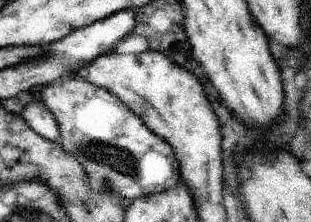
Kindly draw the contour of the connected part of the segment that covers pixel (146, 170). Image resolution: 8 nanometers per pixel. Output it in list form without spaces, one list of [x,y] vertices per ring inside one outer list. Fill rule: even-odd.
[[[77,77],[67,78],[64,80],[62,85],[46,84],[46,87],[42,89],[41,102],[48,107],[48,109],[52,112],[52,115],[54,115],[56,118],[60,134],[58,142],[61,144],[62,149],[64,149],[66,153],[72,155],[72,157],[74,157],[74,159],[76,159],[76,161],[78,161],[78,163],[84,167],[84,171],[86,171],[86,175],[88,175],[88,183],[90,184],[90,187],[94,189],[94,191],[102,191],[104,181],[108,181],[113,191],[120,193],[120,197],[135,200],[137,197],[163,192],[180,184],[181,177],[179,163],[174,155],[174,150],[172,147],[170,147],[170,145],[168,145],[168,143],[166,143],[166,141],[164,141],[164,139],[162,139],[159,135],[156,135],[156,133],[154,133],[152,130],[149,130],[140,117],[136,117],[136,115],[131,112],[131,109],[121,99],[118,99],[118,97],[112,95],[109,91],[106,91],[106,89],[96,87],[95,85],[92,85],[92,83],[88,83],[88,81],[85,79],[78,79]]]

